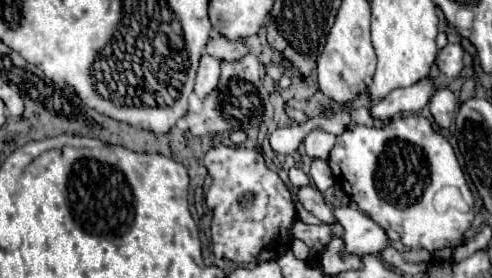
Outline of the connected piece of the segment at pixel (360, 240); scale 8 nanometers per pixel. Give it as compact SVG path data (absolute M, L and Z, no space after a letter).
M333 206L333 214L345 228L343 254L355 254L355 256L377 254L381 248L387 246L385 230L379 228L361 210L351 208L351 206L347 206L347 208Z

